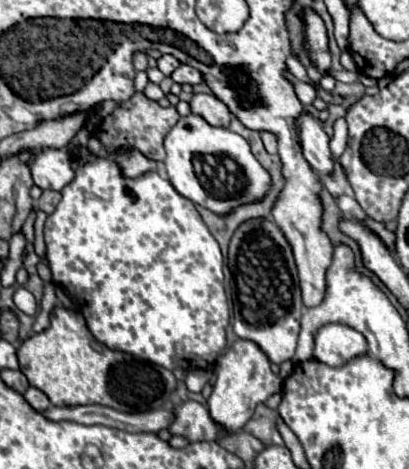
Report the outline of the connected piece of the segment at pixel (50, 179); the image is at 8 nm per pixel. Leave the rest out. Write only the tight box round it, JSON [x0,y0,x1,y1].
[32,123,90,191]

